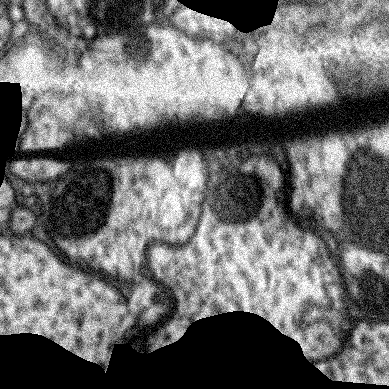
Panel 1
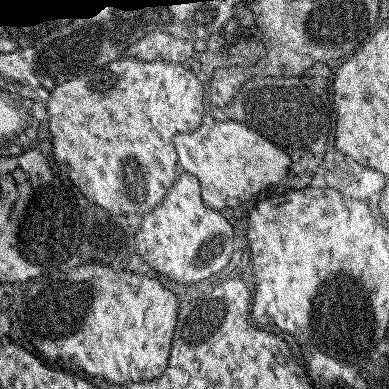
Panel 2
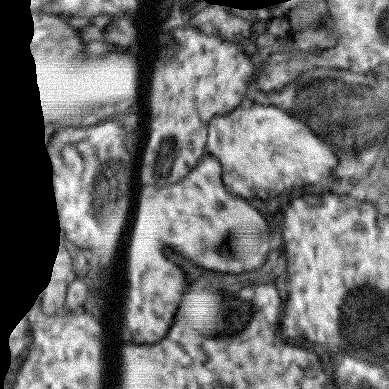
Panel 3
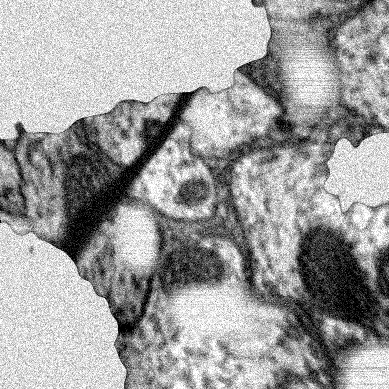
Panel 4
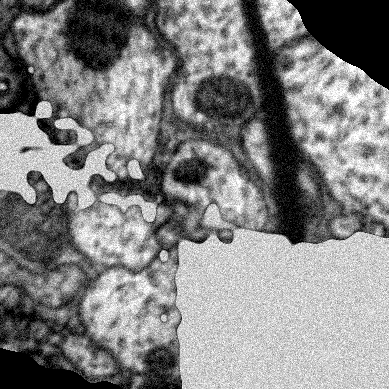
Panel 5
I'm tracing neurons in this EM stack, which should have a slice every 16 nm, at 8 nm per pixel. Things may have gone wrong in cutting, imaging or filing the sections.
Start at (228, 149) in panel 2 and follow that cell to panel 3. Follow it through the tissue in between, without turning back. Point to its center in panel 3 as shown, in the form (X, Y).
(256, 147)

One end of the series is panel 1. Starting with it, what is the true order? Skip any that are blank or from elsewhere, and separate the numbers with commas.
1, 5, 4, 3, 2

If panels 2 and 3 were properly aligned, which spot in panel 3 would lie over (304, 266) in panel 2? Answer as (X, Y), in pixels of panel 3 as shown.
(332, 275)

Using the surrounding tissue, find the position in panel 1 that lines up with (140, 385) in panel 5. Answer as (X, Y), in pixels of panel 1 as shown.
(143, 11)

